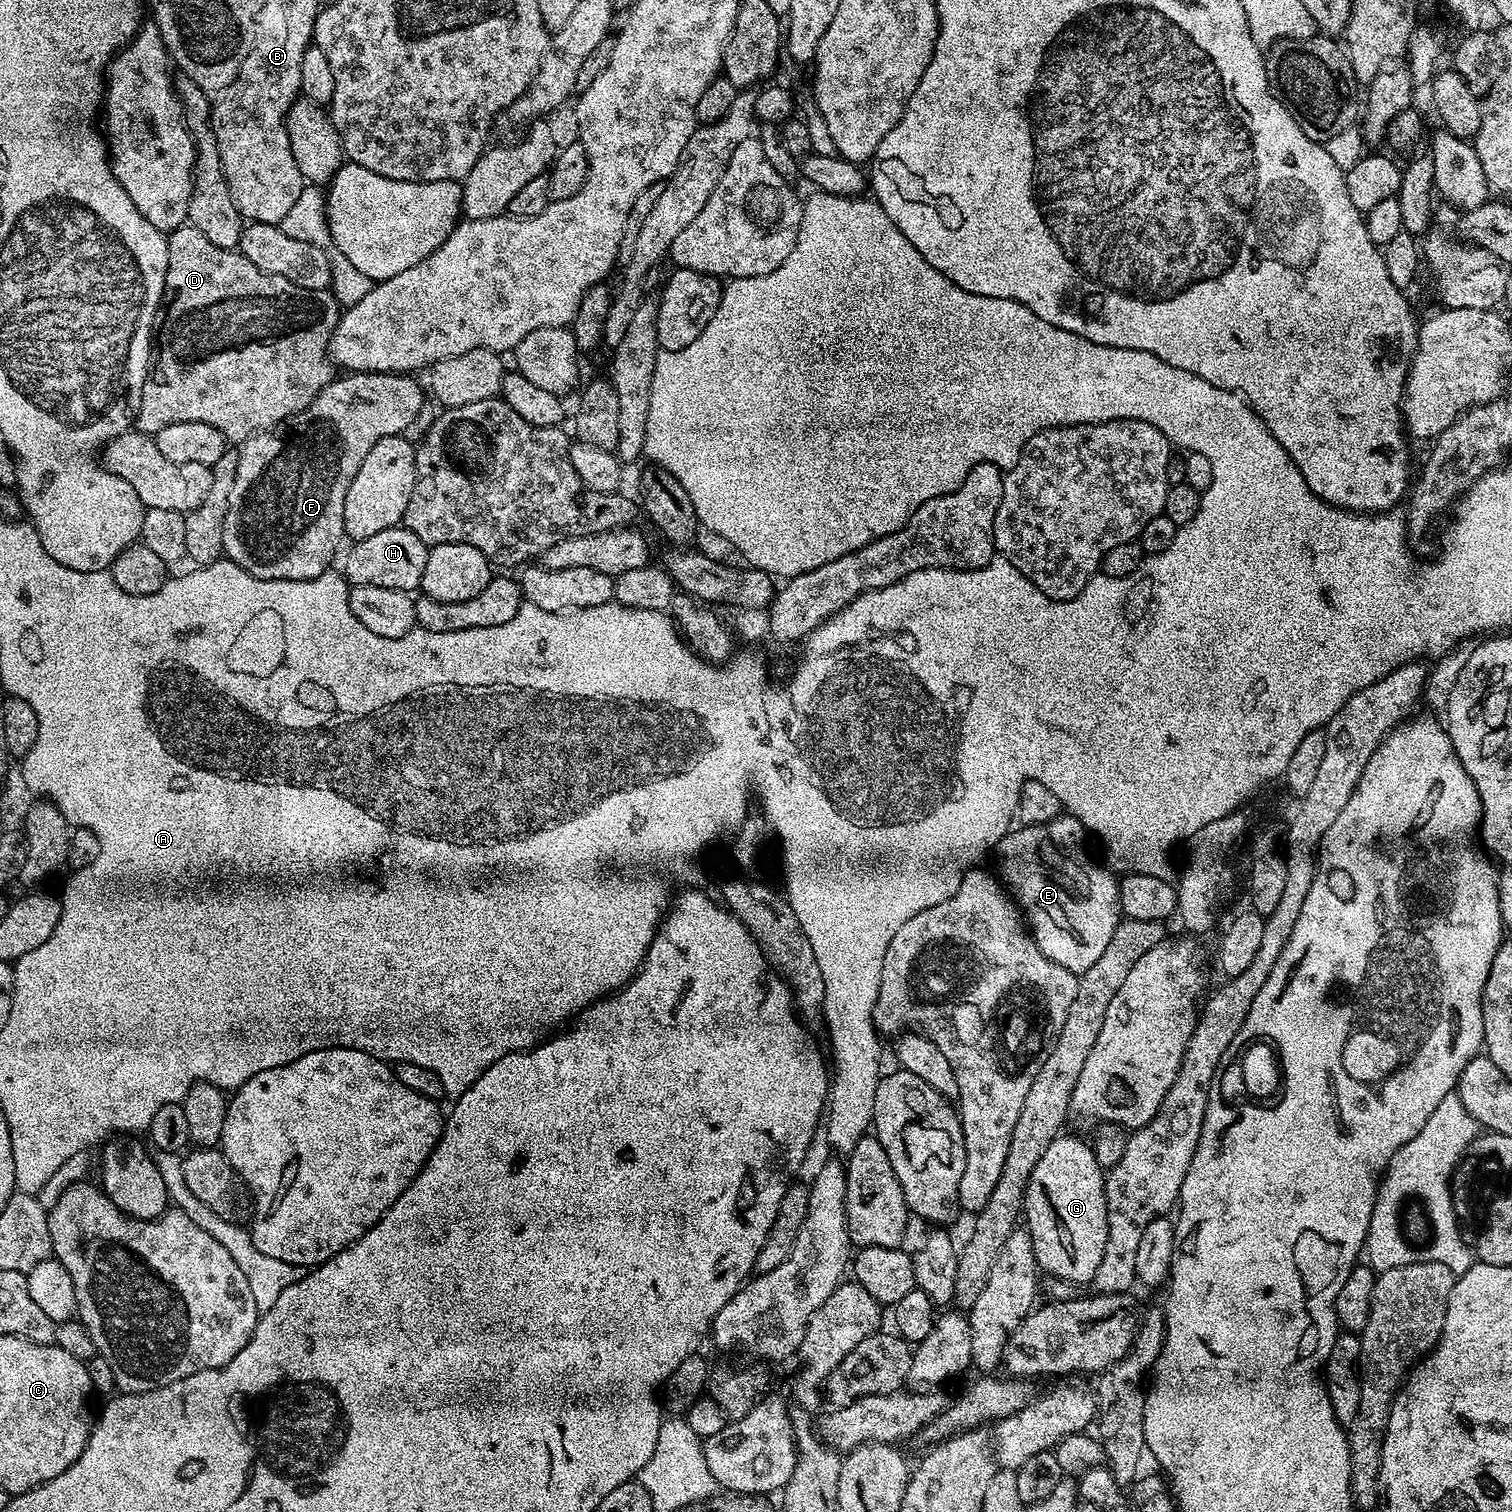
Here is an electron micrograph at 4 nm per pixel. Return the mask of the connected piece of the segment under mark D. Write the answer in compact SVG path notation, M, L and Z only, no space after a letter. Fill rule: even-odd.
M191 226L176 228L173 232L167 233L167 237L168 265L166 266L162 304L170 304L168 336L166 336L166 342L154 342L154 359L150 364L149 378L142 386L142 398L140 399L140 408L136 412L135 427L141 432L155 434L158 430L166 430L166 426L174 426L174 422L206 422L219 430L225 441L243 442L252 436L257 436L260 432L269 432L275 424L281 424L286 418L290 418L301 412L306 406L310 406L310 402L314 402L314 398L318 398L321 390L334 378L334 372L332 372L334 365L330 355L332 331L338 326L342 307L331 291L328 288L310 290L306 286L298 286L294 282L290 282L290 278L282 278L278 274L266 274L262 270L258 270L258 266L254 266L254 262L250 262L250 258L246 258L238 250L214 246L214 242L210 242L210 238L206 238L197 228ZM174 330L188 330L186 332L188 340L180 340L186 344L178 344L180 352L182 352L182 356L178 356L178 360L172 356L174 348L170 344L170 342L176 342Z

